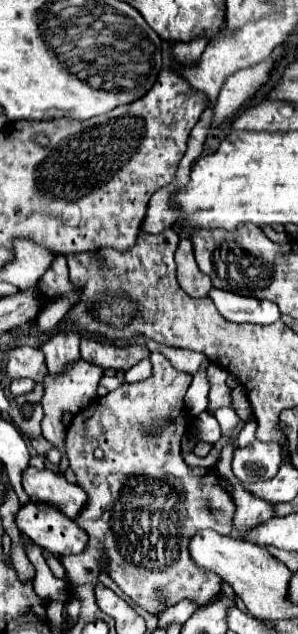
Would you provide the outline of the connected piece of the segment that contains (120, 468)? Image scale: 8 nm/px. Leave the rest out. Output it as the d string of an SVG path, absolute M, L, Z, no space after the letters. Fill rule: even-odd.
M151 353L151 365L151 377L137 383L125 383L109 395L97 397L73 417L67 429L69 463L77 475L77 485L87 493L87 503L79 511L75 523L89 535L89 541L85 551L59 559L67 571L67 581L71 585L85 585L89 583L89 571L99 573L99 547L107 549L111 559L109 575L113 581L139 607L159 615L165 607L183 599L205 605L221 593L221 578L211 575L209 571L199 571L195 563L191 563L187 543L195 531L205 527L215 529L217 533L229 533L235 503L227 491L221 489L215 469L191 467L181 455L181 441L187 433L187 411L183 397L193 375L173 369L173 365L161 353ZM95 449L103 449L103 459L93 457ZM205 505L209 505L211 511L207 511Z

